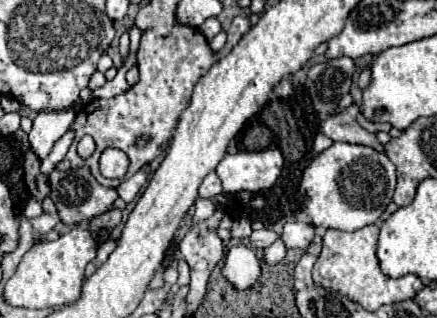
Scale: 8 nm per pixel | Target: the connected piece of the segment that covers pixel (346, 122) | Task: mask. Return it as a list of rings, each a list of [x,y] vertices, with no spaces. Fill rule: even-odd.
[[[352,104],[346,112],[336,114],[336,116],[328,116],[320,122],[320,130],[336,140],[336,142],[348,142],[348,144],[362,144],[362,146],[370,146],[376,152],[386,152],[382,142],[376,138],[376,134],[364,130],[358,122],[358,104]]]

